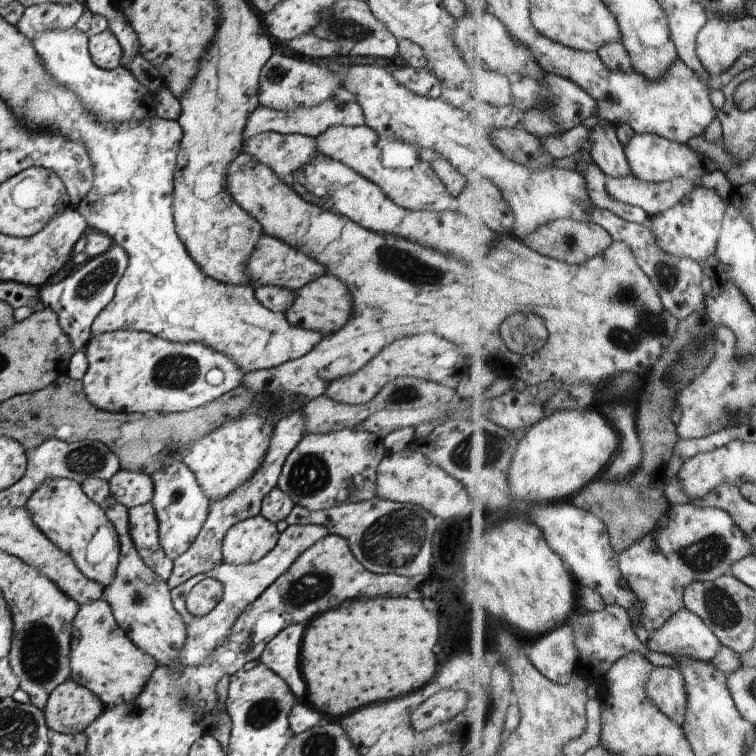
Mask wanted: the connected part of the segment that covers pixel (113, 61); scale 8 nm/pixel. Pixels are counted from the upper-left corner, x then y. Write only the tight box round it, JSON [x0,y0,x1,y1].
[88,29,123,70]

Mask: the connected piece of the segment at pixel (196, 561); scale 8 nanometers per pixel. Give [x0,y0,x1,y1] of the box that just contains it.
[167,408,307,589]

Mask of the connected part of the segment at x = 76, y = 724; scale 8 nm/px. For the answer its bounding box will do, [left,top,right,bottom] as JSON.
[43,678,105,735]

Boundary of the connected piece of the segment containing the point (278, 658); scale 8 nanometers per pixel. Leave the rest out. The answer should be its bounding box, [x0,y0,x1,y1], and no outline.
[259,623,307,702]

